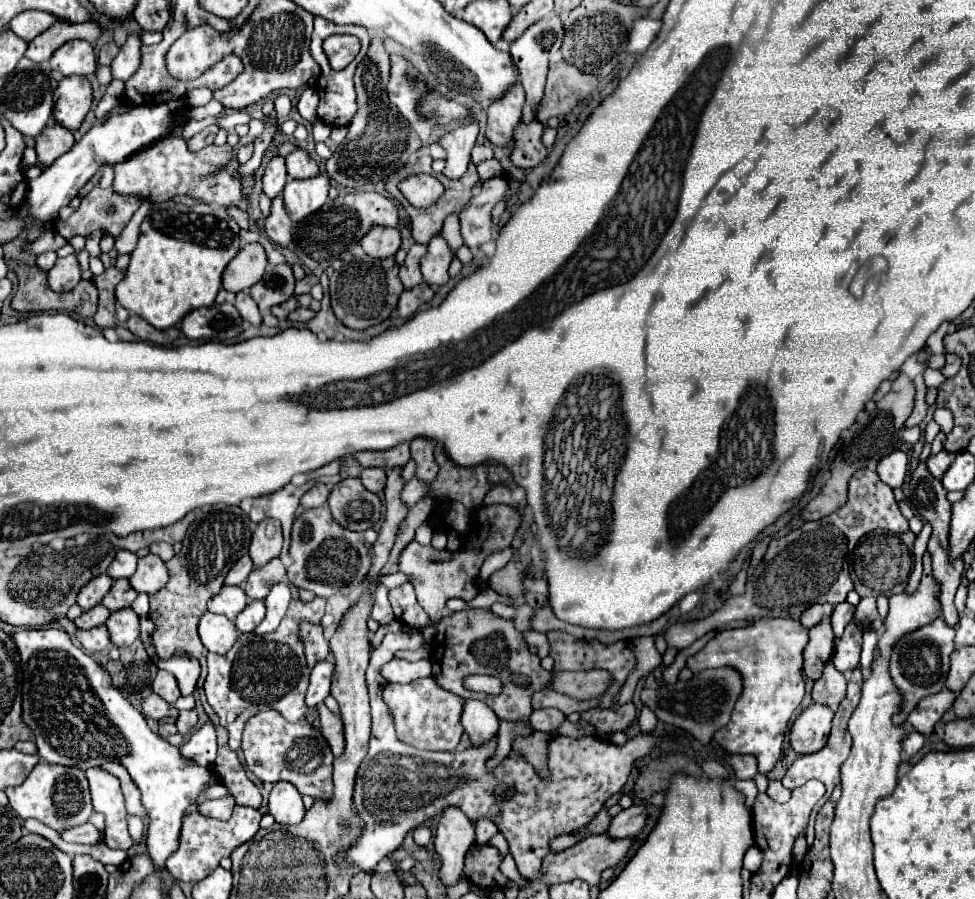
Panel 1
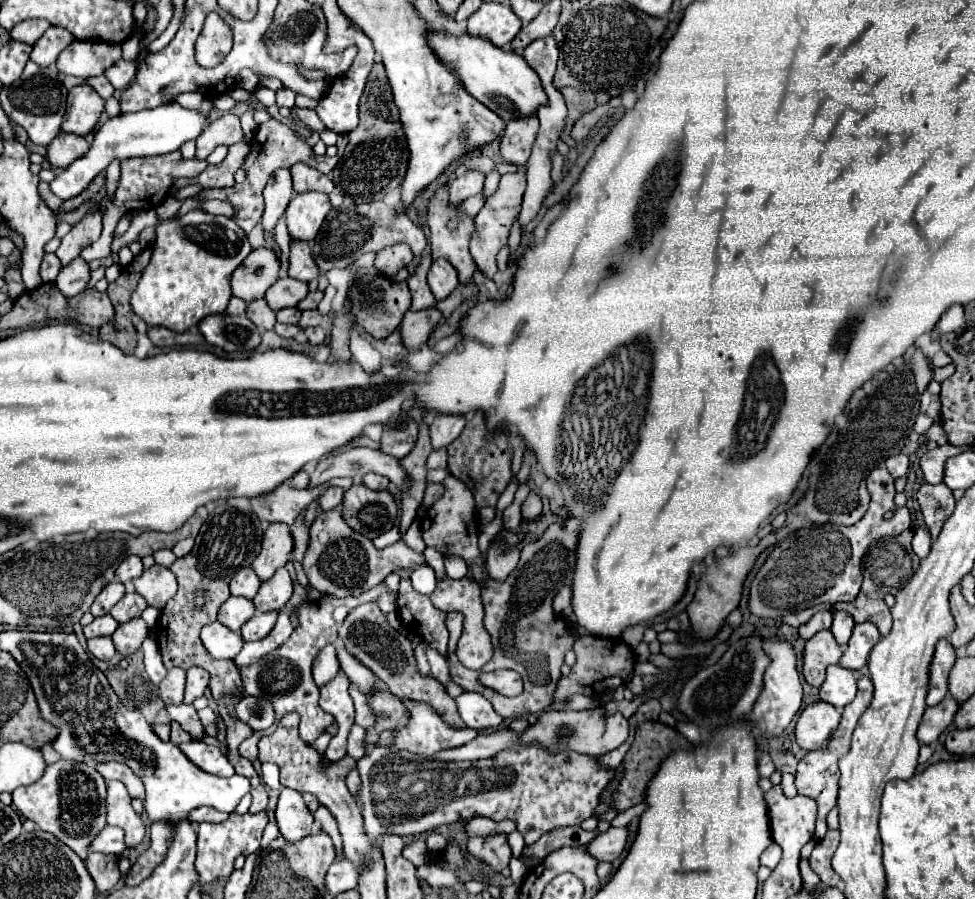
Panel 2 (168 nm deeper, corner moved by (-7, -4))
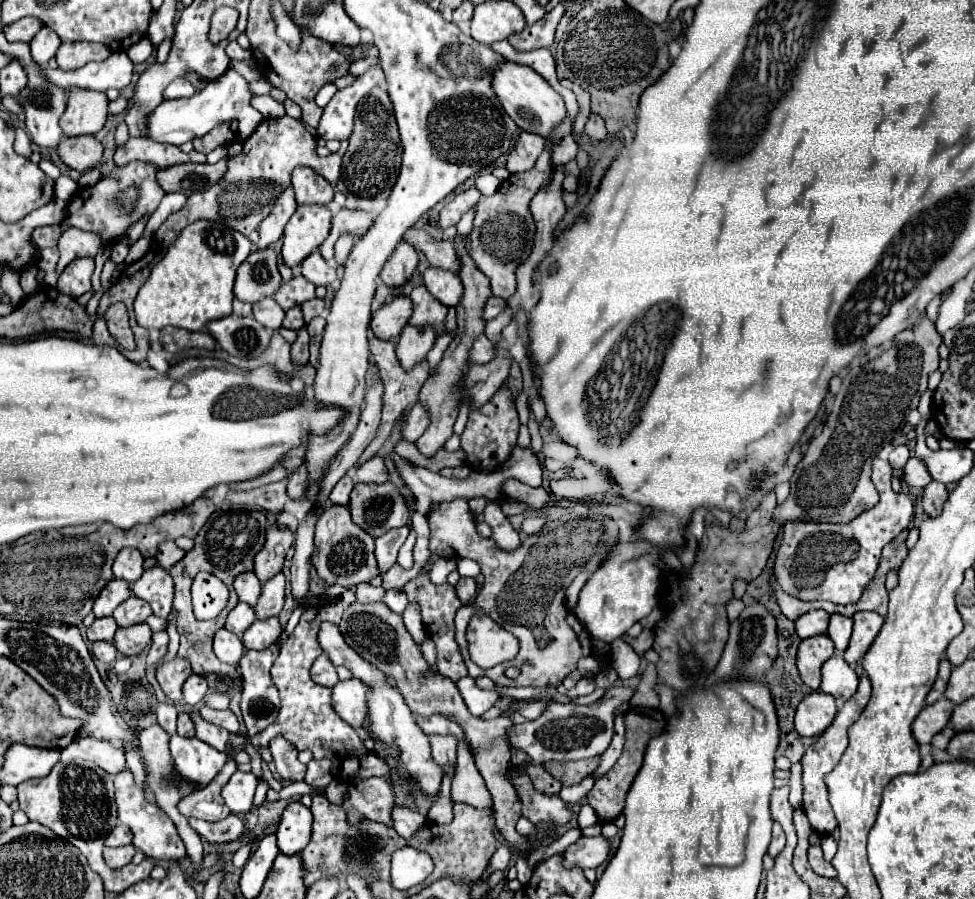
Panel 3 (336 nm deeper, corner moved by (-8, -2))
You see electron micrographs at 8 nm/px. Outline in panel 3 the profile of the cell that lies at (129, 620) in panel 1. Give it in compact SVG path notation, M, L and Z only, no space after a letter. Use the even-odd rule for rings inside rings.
M143 622L139 626L129 626L129 628L117 628L115 634L115 648L123 656L135 656L139 654L145 646L151 642L151 628Z

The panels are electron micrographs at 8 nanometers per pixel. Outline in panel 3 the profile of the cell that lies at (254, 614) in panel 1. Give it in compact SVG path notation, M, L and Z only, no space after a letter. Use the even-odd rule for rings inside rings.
M269 618L267 622L255 620L253 626L245 630L243 644L247 650L263 650L263 648L273 646L279 640L281 632L283 628L279 624L279 618Z

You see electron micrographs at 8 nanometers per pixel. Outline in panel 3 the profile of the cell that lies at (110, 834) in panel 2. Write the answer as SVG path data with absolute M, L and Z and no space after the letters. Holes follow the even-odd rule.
M123 824L115 826L113 832L109 834L107 838L107 846L125 846L125 844L131 844L131 830Z

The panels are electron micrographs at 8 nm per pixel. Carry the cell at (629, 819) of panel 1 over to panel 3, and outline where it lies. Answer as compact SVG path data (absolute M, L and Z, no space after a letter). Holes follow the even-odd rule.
M581 836L575 844L571 844L563 852L563 866L565 868L597 868L609 856L609 842L603 836L587 838Z

